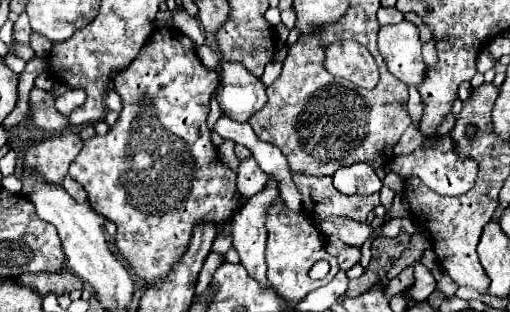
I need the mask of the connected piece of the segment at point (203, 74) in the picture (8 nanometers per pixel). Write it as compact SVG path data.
M157 28L141 48L139 56L113 78L113 88L123 100L117 124L107 136L87 140L83 150L71 162L69 176L85 188L91 208L115 222L117 248L131 268L149 284L163 280L163 276L167 276L167 272L183 258L195 224L211 222L223 226L241 206L243 196L237 190L237 172L221 160L205 122L209 100L217 86L219 74L201 64L193 42L183 32L177 28Z

